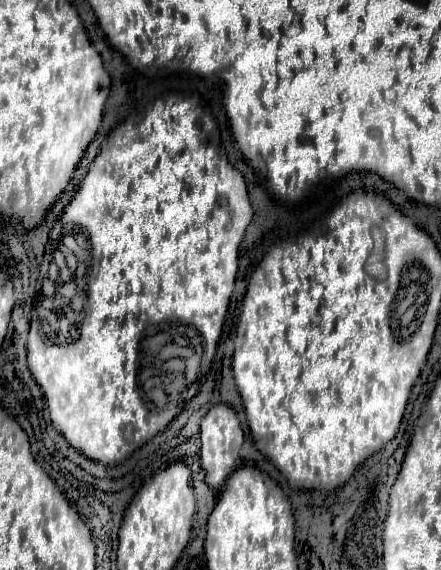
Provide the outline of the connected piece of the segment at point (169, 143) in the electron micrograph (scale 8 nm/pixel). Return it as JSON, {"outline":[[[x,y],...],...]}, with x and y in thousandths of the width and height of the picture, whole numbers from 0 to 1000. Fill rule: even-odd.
{"outline":[[[415,167],[415,184],[379,181],[374,188],[365,184],[351,195],[356,205],[333,202],[315,216],[288,209],[270,223],[261,223],[261,230],[243,240],[243,251],[229,254],[229,265],[220,279],[206,286],[202,304],[188,314],[166,353],[147,363],[147,374],[120,398],[111,412],[116,423],[102,433],[102,454],[88,479],[88,521],[84,539],[75,542],[70,581],[61,595],[61,640],[102,693],[107,718],[125,753],[134,753],[134,760],[170,791],[224,812],[274,812],[279,805],[288,805],[342,767],[374,756],[379,746],[410,725],[410,718],[420,718],[420,707],[451,689],[460,640],[478,637],[488,626],[519,525],[533,504],[533,482],[542,468],[542,430],[574,381],[551,307],[533,300],[533,293],[519,286],[501,251],[474,247],[478,233],[492,240],[492,223],[483,216],[478,198],[456,188],[456,170]],[[351,633],[365,633],[365,647],[356,651]]]}

